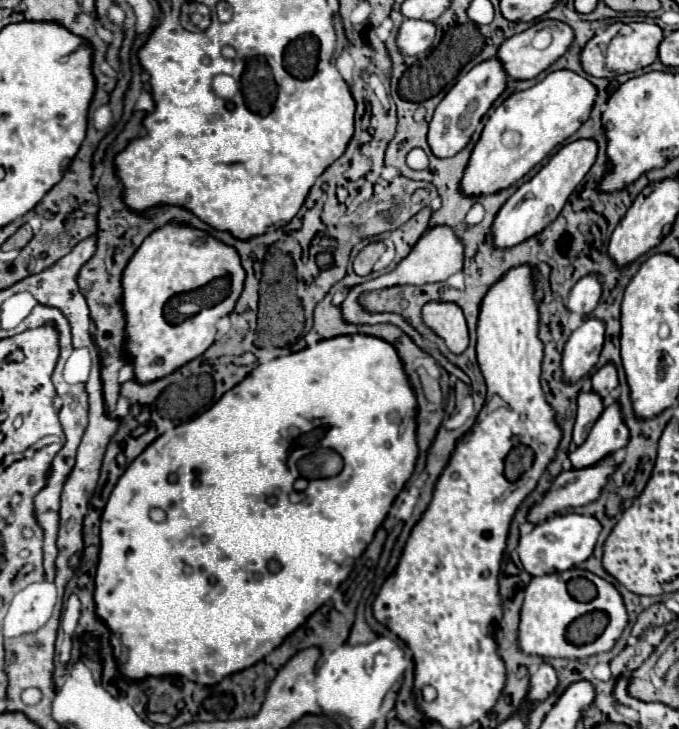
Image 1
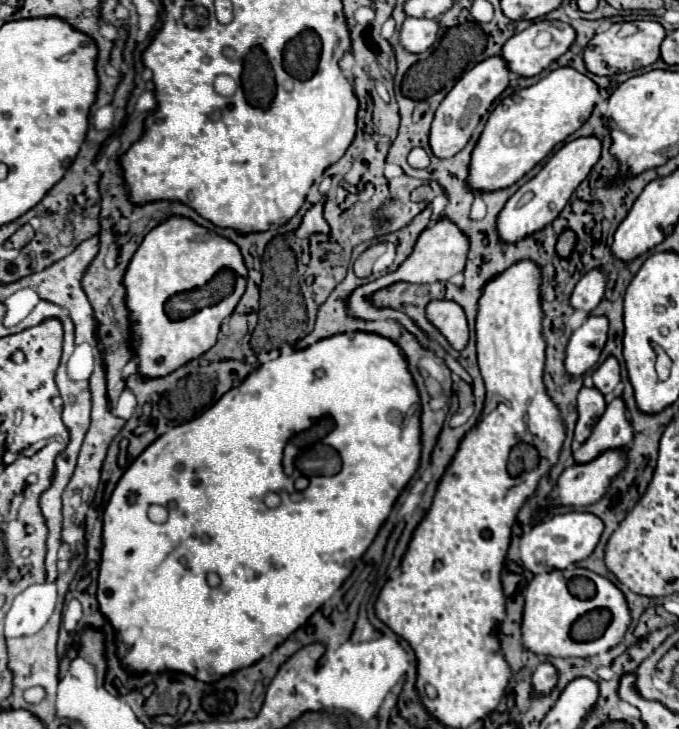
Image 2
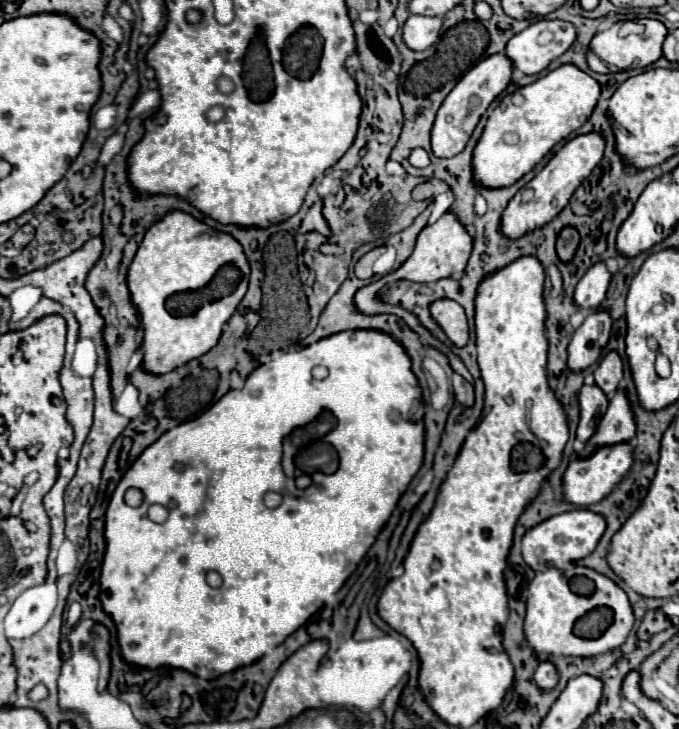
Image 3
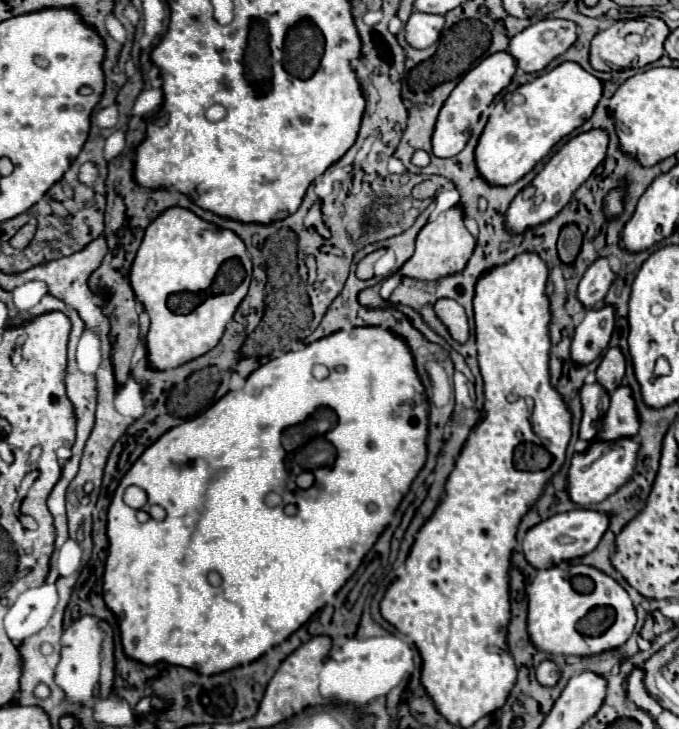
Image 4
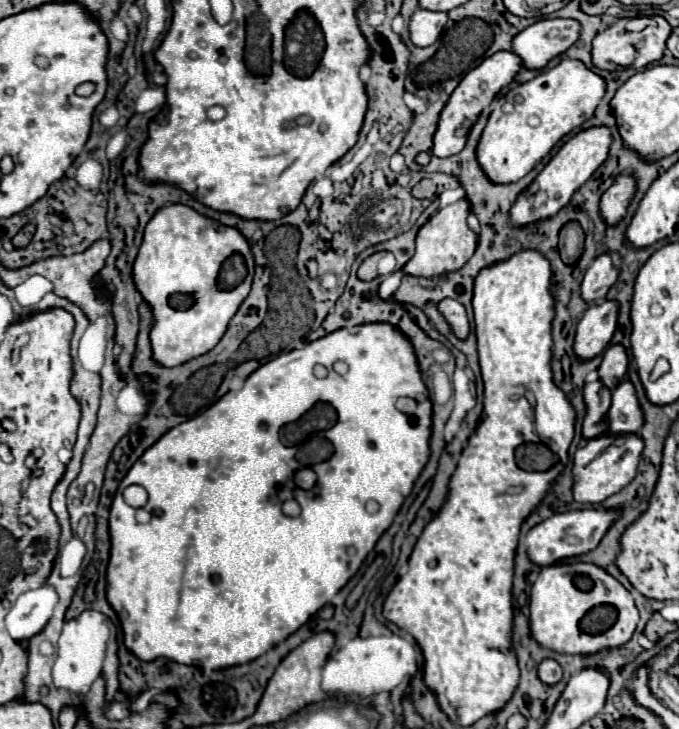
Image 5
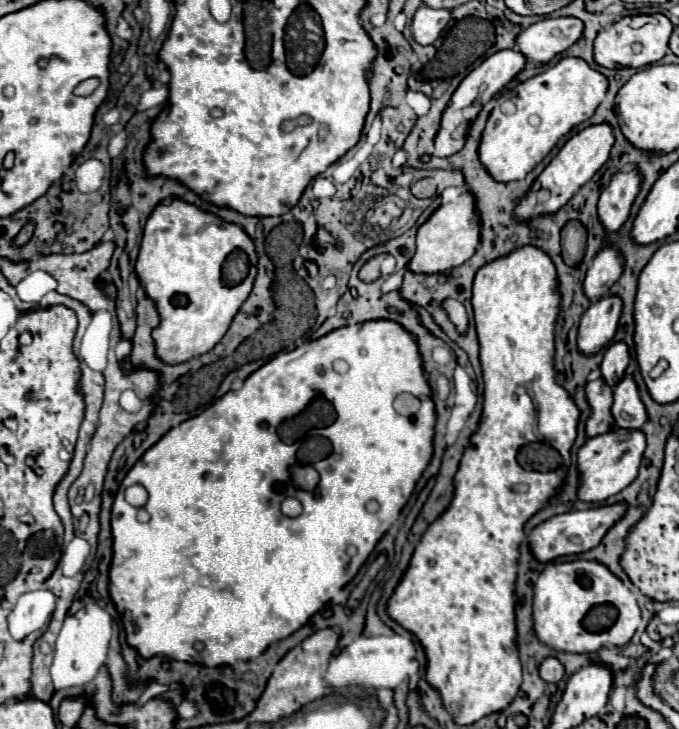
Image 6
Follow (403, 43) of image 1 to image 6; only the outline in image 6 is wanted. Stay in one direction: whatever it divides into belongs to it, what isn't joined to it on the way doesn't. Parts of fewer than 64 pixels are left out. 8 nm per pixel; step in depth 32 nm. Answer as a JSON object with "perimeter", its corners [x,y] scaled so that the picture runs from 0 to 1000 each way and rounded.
{"perimeter":[[[619,8],[607,27],[607,44],[610,44],[613,58],[624,60],[624,63],[639,60],[651,49],[663,25],[666,25],[663,14],[657,14],[657,11]]]}

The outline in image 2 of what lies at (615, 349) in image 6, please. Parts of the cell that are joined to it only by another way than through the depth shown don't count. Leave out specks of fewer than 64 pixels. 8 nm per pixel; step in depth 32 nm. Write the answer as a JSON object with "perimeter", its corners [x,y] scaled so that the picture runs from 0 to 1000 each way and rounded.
{"perimeter":[[[895,488],[884,505],[878,505],[878,510],[872,513],[875,519],[875,529],[892,543],[901,540],[913,524],[913,497],[904,488]]]}

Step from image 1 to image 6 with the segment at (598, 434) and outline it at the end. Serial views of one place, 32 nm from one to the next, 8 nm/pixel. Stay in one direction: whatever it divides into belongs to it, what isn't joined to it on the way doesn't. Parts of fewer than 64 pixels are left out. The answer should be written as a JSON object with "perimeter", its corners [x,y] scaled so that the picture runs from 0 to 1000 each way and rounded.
{"perimeter":[[[922,513],[919,521],[904,535],[904,587],[946,587],[946,582],[954,576],[951,557],[943,546],[937,521],[931,513]]]}

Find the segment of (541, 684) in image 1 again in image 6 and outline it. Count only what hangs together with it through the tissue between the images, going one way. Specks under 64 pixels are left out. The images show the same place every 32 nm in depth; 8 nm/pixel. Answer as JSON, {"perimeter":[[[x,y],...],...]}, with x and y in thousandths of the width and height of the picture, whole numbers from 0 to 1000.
{"perimeter":[[[804,903],[795,911],[795,927],[804,936],[825,936],[831,927],[831,914],[825,914],[822,903]]]}

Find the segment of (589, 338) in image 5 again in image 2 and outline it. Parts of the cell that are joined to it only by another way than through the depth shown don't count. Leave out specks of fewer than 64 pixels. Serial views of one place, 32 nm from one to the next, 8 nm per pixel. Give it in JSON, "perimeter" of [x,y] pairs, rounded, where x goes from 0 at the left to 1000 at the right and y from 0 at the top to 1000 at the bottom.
{"perimeter":[[[869,431],[863,442],[839,461],[831,497],[834,508],[842,516],[854,516],[863,508],[869,508],[881,497],[892,466],[895,466],[895,439],[890,439],[890,433]]]}

